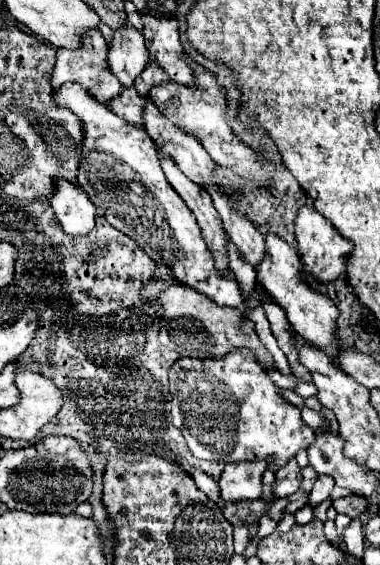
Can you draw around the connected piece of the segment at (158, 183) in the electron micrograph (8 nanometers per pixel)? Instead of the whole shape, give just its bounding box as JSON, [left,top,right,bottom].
[54,84,244,308]

